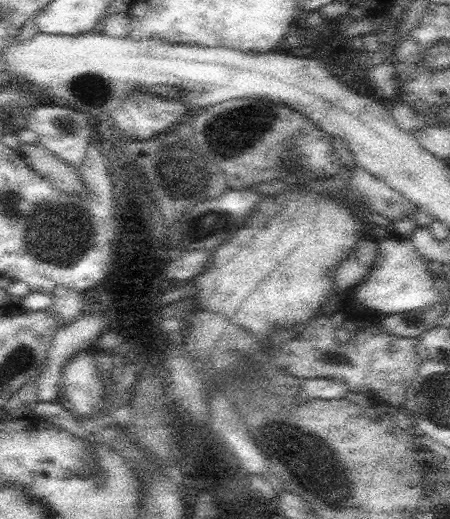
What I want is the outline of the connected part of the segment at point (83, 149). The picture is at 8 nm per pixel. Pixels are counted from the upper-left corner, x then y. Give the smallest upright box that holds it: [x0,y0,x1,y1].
[27,105,93,169]

